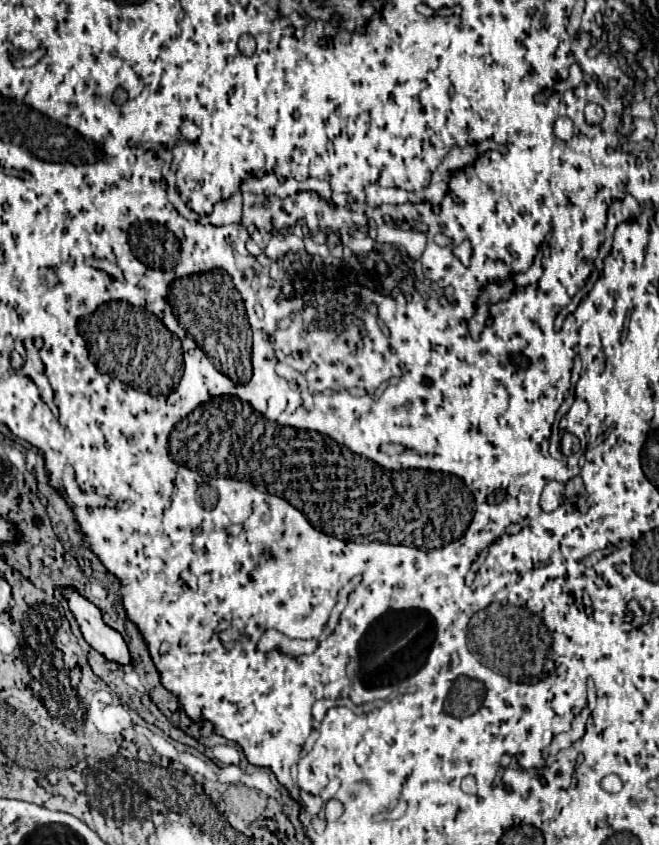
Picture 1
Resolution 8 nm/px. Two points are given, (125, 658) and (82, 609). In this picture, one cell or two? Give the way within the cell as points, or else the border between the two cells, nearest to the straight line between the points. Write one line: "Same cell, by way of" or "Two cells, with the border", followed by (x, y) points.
Same cell, by way of (104, 634)

